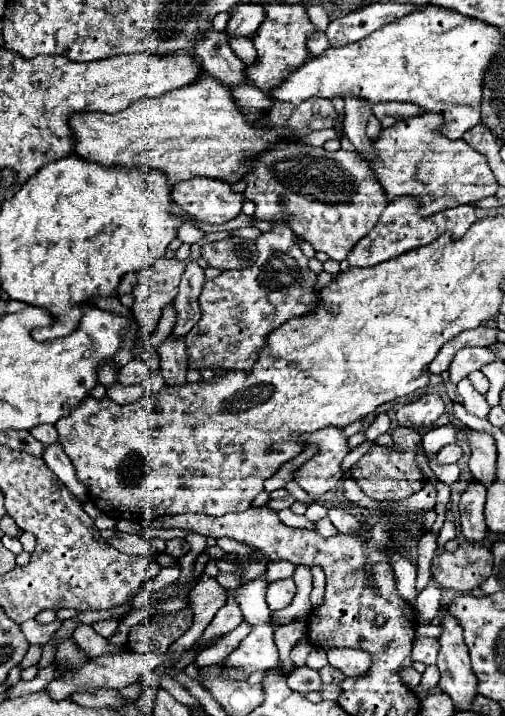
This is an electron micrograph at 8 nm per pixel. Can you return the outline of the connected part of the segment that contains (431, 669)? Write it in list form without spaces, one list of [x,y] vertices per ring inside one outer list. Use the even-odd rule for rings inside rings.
[[[432,664],[432,666],[428,666],[426,672],[422,674],[422,686],[424,686],[424,688],[432,688],[432,686],[436,686],[436,684],[438,684],[438,668],[436,668],[436,664]]]

